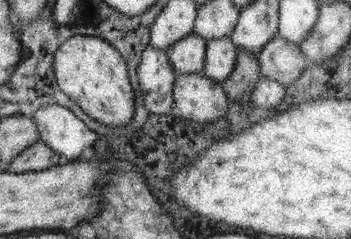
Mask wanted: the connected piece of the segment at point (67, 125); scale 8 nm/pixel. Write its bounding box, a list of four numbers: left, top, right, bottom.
[32,103,98,161]

